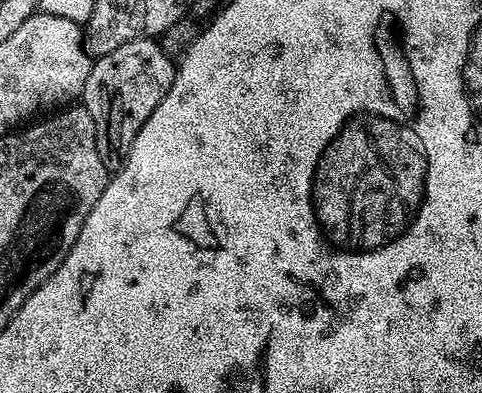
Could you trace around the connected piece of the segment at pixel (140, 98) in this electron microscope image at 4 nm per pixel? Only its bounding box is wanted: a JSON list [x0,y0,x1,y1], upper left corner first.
[83,38,176,168]

